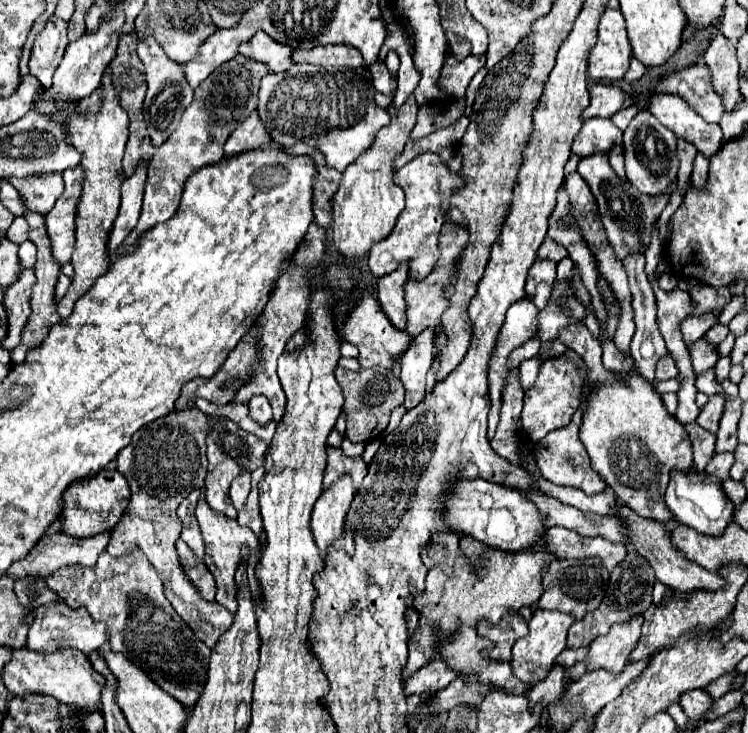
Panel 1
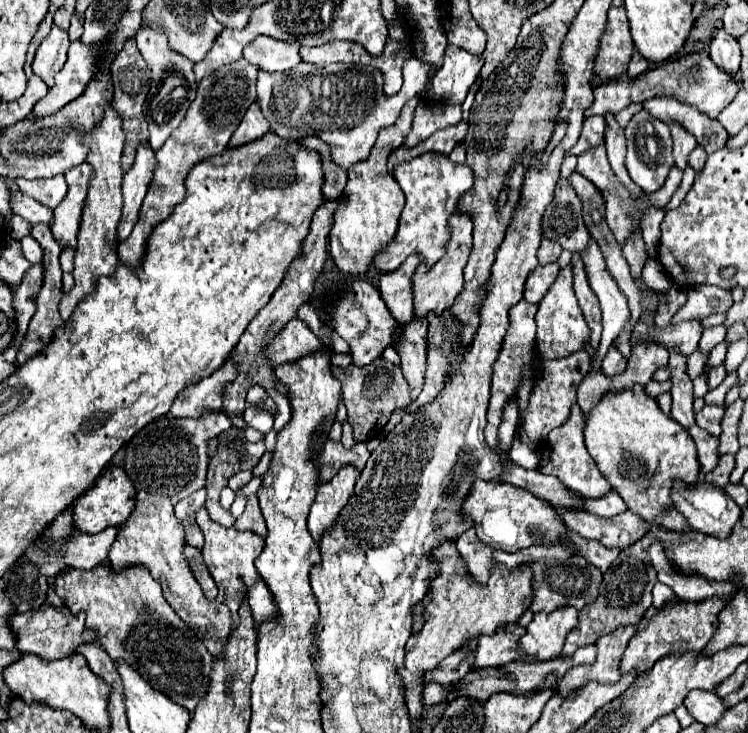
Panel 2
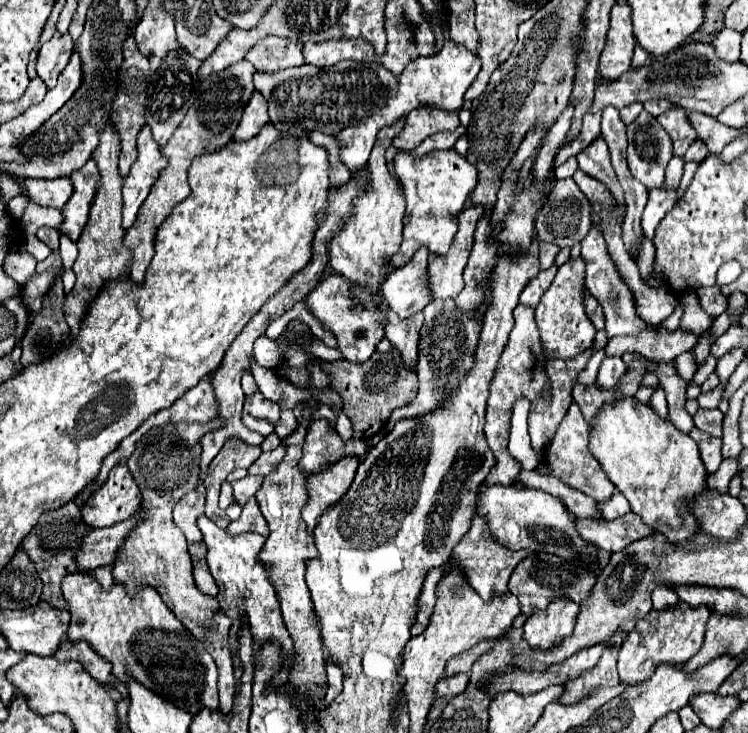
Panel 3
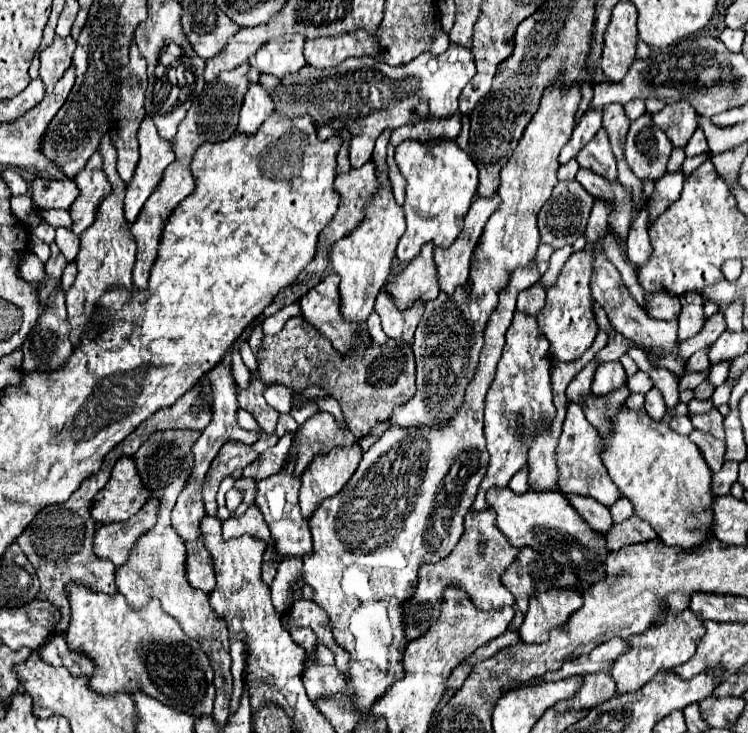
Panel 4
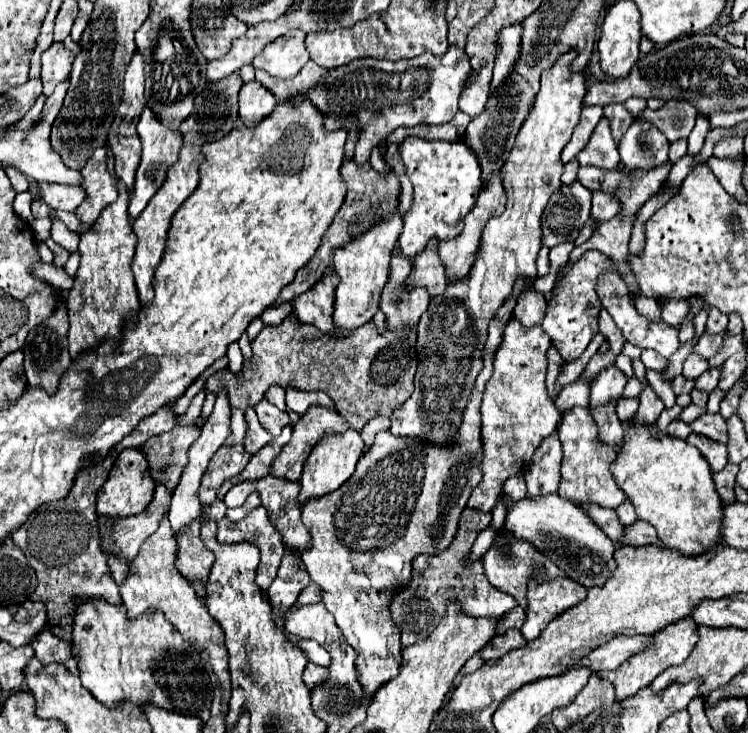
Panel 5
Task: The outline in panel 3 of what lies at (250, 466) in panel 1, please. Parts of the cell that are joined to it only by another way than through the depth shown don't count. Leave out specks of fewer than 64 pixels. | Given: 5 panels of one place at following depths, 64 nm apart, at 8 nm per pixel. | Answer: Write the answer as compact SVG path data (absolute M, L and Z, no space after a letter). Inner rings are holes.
M232 436L224 442L218 456L210 462L206 478L204 478L204 486L206 486L206 512L204 514L210 520L214 520L220 528L226 528L230 524L230 518L226 516L226 512L218 508L218 494L220 494L222 482L232 470L250 468L260 454L262 454L260 446L250 446L242 442L240 438Z

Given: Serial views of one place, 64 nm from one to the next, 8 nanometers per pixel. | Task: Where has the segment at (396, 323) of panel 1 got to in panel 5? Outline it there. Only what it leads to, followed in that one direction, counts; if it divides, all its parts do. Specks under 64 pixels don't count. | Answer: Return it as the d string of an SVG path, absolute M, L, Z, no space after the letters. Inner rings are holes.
M430 240L426 248L412 260L412 272L404 284L406 290L422 286L428 290L430 298L440 296L444 292L444 288L448 286L448 280L444 274L444 266L436 256L436 248L438 248L438 240Z

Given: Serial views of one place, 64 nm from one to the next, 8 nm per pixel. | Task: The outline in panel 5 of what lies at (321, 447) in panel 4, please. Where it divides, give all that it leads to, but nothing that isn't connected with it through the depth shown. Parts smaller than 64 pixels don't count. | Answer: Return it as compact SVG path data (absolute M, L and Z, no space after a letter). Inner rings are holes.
M310 406L306 414L296 422L292 440L282 448L280 456L272 464L272 474L282 476L286 480L298 480L302 474L302 466L312 452L312 448L328 434L348 432L350 424L334 410Z

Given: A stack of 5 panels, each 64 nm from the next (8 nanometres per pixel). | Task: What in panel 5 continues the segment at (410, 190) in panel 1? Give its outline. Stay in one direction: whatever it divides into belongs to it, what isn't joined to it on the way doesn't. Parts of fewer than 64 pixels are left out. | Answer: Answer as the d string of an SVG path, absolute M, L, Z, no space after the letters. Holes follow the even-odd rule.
M408 136L398 146L398 152L414 188L414 200L410 210L404 214L404 230L400 234L398 248L402 256L414 258L424 250L424 244L430 238L438 238L442 242L452 240L462 232L464 216L474 208L476 196L482 188L480 166L464 142L430 142Z

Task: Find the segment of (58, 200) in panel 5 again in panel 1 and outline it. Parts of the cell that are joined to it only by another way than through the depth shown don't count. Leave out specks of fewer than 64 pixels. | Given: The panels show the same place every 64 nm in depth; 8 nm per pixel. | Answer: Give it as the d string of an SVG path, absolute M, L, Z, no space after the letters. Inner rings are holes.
M60 172L28 176L28 178L10 178L8 182L20 192L20 198L26 204L26 208L38 214L50 212L52 204L64 190Z

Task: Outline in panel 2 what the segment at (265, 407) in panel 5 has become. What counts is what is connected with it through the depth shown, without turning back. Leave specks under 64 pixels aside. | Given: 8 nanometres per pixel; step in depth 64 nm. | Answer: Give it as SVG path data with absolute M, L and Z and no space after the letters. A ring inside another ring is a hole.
M324 202L314 218L312 218L312 224L310 224L310 234L304 238L302 242L302 256L298 260L294 260L294 264L288 268L286 276L284 276L284 282L280 284L280 288L272 294L270 302L258 312L258 316L250 322L250 326L246 328L246 332L242 334L238 346L234 348L236 356L240 356L240 364L244 364L244 372L240 372L240 380L236 380L236 384L232 384L232 388L228 388L228 396L224 398L224 410L232 410L234 414L242 414L244 412L244 402L246 402L246 392L250 386L258 384L262 386L266 391L266 394L271 397L277 405L277 414L274 418L274 428L277 432L282 430L291 418L291 408L288 398L284 394L280 394L276 390L276 376L274 376L274 366L270 364L266 352L268 352L268 346L270 342L284 330L284 326L294 320L298 316L298 308L302 304L306 304L314 292L314 282L328 258L328 244L326 244L326 238L328 238L328 232L332 228L332 212L336 210L336 204L334 202Z

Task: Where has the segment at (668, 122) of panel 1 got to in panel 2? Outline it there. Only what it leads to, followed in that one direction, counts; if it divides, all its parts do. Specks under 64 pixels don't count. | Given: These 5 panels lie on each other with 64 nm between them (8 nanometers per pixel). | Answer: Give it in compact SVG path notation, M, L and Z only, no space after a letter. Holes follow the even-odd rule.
M654 96L646 100L643 107L664 124L670 124L670 122L680 124L696 138L698 146L704 148L706 154L720 150L728 140L728 134L724 132L724 126L718 120L708 120L708 116L704 116L702 112L696 112L696 108L684 102L678 102L676 98Z

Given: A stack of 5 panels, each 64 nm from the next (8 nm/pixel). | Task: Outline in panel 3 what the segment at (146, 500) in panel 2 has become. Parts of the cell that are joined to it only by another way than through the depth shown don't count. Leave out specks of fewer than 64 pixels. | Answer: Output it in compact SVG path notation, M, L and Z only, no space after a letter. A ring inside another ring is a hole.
M216 416L208 424L198 422L178 422L178 424L164 424L150 428L138 442L134 454L128 458L130 474L134 476L140 492L142 492L142 508L144 516L136 524L136 528L126 536L122 548L116 554L112 564L112 574L116 580L124 582L128 594L136 594L142 584L154 586L164 604L176 614L176 618L202 640L206 652L214 658L218 666L218 694L220 694L220 708L230 710L234 700L234 668L232 668L232 654L228 646L228 632L232 620L220 608L216 598L202 594L192 578L192 562L188 554L188 542L184 532L172 520L174 504L194 490L200 480L200 440L204 434L214 432L224 426L224 420Z

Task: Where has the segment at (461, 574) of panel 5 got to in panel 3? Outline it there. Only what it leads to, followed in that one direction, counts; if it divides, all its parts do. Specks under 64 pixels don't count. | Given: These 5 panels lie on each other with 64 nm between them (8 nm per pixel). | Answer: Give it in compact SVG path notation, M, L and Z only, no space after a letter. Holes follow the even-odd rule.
M474 516L472 528L462 536L460 544L454 546L454 554L458 556L458 560L464 568L464 574L468 576L468 582L472 582L472 588L476 588L476 592L484 600L490 600L496 594L508 592L508 580L510 580L510 574L514 572L516 564L526 556L536 556L536 552L530 549L512 551L492 544L492 540L488 540L488 528L484 528L484 520L480 520L480 516ZM444 564L440 570L432 570L424 582L424 588L422 588L422 596L418 600L418 614L416 614L416 622L412 626L412 636L420 634L426 626L428 626L428 620L432 616L432 608L436 604L436 584L440 580L440 576L446 572L448 564Z

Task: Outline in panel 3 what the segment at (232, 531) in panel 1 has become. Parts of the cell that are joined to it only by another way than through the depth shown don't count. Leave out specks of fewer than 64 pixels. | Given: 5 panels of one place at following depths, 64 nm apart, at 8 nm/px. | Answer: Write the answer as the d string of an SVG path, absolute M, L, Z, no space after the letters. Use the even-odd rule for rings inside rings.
M204 514L198 516L198 528L204 534L204 544L206 544L206 564L218 584L218 600L220 606L224 610L230 610L232 606L238 606L240 616L248 616L250 622L250 630L254 636L254 644L260 648L264 642L276 642L282 646L282 658L284 658L284 668L290 670L292 666L292 642L288 636L288 630L284 626L282 620L282 612L280 612L280 604L276 598L276 592L270 584L270 580L266 578L266 572L260 568L258 562L258 554L260 548L264 548L264 536L256 534L256 532L244 532L238 536L228 534L226 530L218 528L210 518L206 518Z

